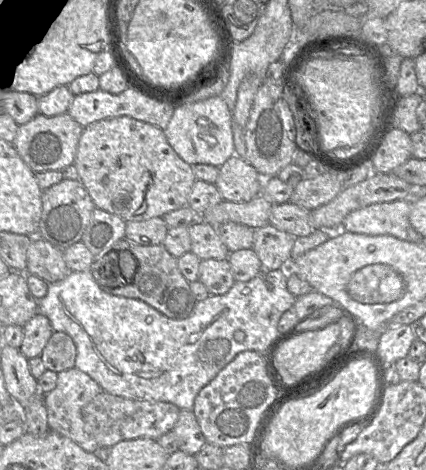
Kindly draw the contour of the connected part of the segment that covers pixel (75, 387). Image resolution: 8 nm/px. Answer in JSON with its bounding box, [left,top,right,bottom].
[44,367,103,453]

